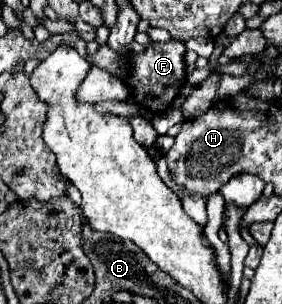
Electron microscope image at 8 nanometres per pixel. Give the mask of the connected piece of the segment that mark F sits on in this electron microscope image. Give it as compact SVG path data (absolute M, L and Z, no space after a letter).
M169 39L167 43L149 43L143 53L129 53L125 59L117 51L109 49L109 45L101 45L93 55L87 55L87 61L115 77L121 77L129 85L133 101L157 115L167 111L185 83L185 45L177 39Z

